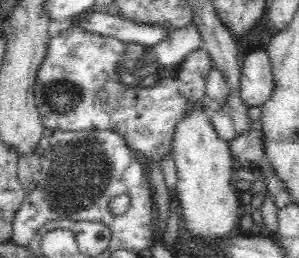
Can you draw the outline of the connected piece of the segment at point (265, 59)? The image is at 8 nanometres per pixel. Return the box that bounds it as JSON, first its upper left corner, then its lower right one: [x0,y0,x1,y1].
[239,49,272,107]

